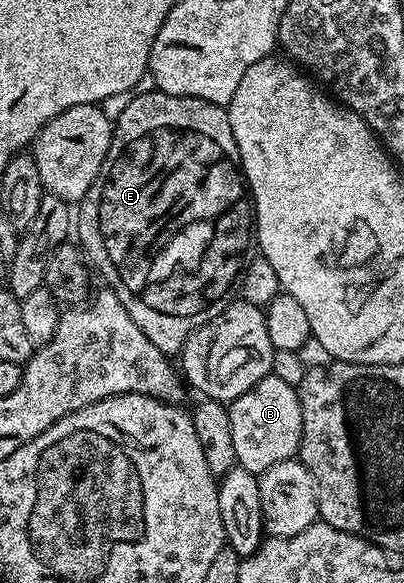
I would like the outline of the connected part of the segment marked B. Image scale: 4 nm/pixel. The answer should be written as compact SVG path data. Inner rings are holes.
M271 373L264 376L251 391L236 397L229 404L229 409L237 466L260 477L272 469L272 465L280 465L280 461L297 456L302 440L302 410L298 392L292 385L287 385Z

